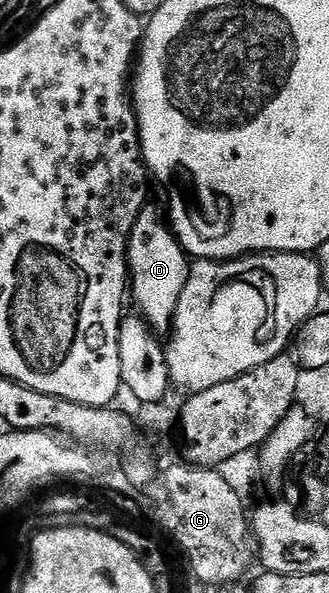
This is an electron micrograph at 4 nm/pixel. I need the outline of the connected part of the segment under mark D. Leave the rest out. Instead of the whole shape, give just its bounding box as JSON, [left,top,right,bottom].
[127,208,191,332]

